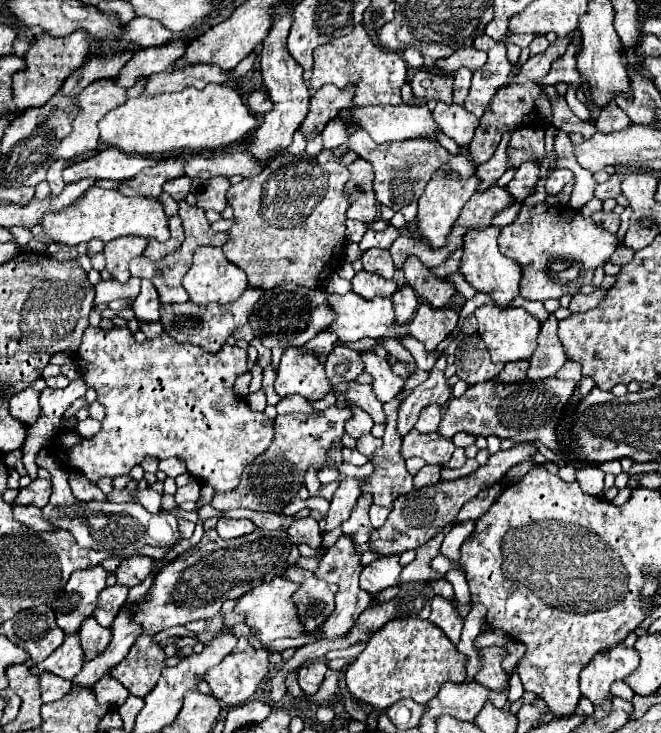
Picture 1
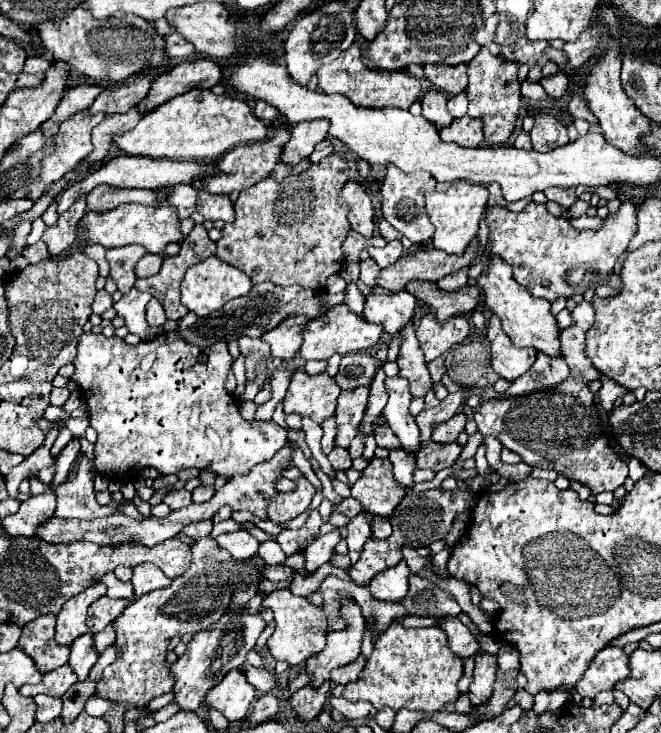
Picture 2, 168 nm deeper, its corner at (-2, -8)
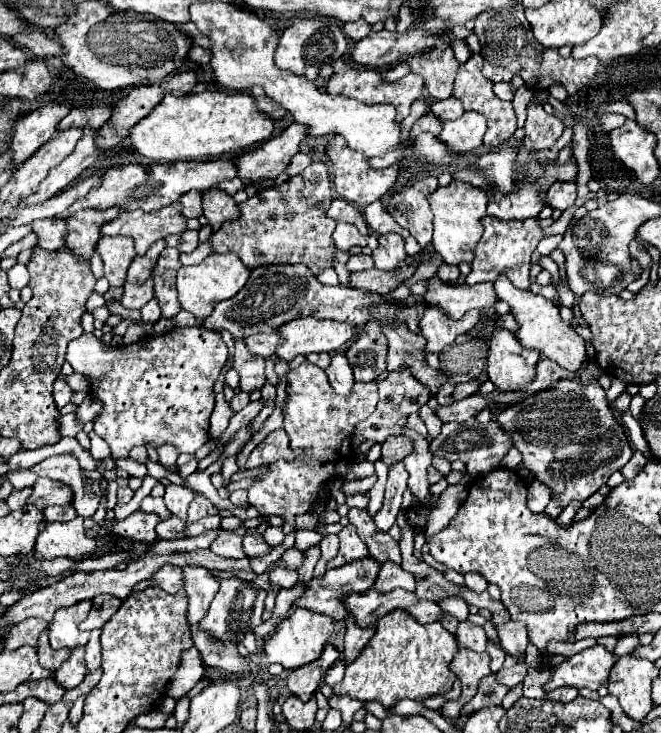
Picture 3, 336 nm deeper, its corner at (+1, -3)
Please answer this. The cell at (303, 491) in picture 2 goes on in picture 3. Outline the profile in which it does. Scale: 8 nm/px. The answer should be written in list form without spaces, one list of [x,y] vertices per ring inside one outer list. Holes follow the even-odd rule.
[[[301,363],[295,369],[289,369],[287,373],[287,399],[283,405],[283,429],[289,435],[289,447],[291,449],[303,449],[303,453],[299,457],[295,457],[293,461],[285,461],[279,459],[271,465],[267,465],[267,473],[259,475],[257,481],[247,489],[249,491],[249,505],[255,507],[259,511],[259,515],[279,515],[283,517],[283,531],[285,535],[289,535],[295,529],[295,517],[309,513],[313,501],[319,497],[319,487],[325,483],[331,483],[333,479],[345,479],[347,475],[347,467],[355,461],[353,449],[351,449],[351,435],[353,429],[359,421],[367,419],[377,405],[377,383],[355,383],[353,391],[349,397],[341,397],[337,395],[329,381],[327,375],[321,367],[313,365],[313,363]]]

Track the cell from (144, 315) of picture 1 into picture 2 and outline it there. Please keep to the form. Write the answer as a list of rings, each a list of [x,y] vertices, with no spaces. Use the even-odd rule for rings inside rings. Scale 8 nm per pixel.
[[[152,298],[148,302],[148,306],[146,306],[146,320],[148,320],[150,326],[162,326],[166,322],[164,308],[162,308],[162,304],[156,298]]]

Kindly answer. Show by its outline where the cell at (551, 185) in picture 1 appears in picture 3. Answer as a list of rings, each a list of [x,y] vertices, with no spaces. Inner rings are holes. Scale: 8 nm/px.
[[[553,183],[551,189],[547,191],[547,205],[551,209],[561,209],[565,211],[575,203],[575,183]]]

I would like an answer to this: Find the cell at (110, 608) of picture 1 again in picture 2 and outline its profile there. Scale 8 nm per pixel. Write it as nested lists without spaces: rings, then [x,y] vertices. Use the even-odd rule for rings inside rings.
[[[102,596],[100,600],[96,600],[92,604],[92,608],[88,608],[88,626],[90,632],[102,632],[112,620],[116,620],[116,616],[120,616],[120,612],[130,604],[130,600],[112,600],[108,596]]]

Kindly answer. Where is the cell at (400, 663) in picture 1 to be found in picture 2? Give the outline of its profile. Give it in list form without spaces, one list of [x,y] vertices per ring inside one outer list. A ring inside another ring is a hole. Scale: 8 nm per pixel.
[[[390,624],[388,630],[374,642],[374,652],[368,658],[360,678],[356,682],[350,682],[344,690],[344,698],[350,702],[358,702],[358,700],[368,700],[376,706],[376,710],[382,710],[386,706],[390,706],[392,710],[400,710],[400,708],[408,708],[408,710],[422,710],[422,712],[436,712],[440,710],[444,704],[456,702],[460,692],[458,692],[458,680],[464,674],[464,664],[462,658],[456,656],[450,648],[448,648],[448,640],[446,640],[446,632],[440,628],[404,628],[402,624]]]

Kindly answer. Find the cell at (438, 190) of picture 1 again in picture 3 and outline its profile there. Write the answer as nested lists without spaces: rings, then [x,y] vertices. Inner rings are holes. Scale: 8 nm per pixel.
[[[451,181],[447,187],[439,187],[431,197],[433,211],[433,249],[449,265],[459,265],[463,261],[473,261],[473,251],[477,241],[483,235],[481,219],[487,215],[487,195],[483,189],[473,187],[471,183]]]

